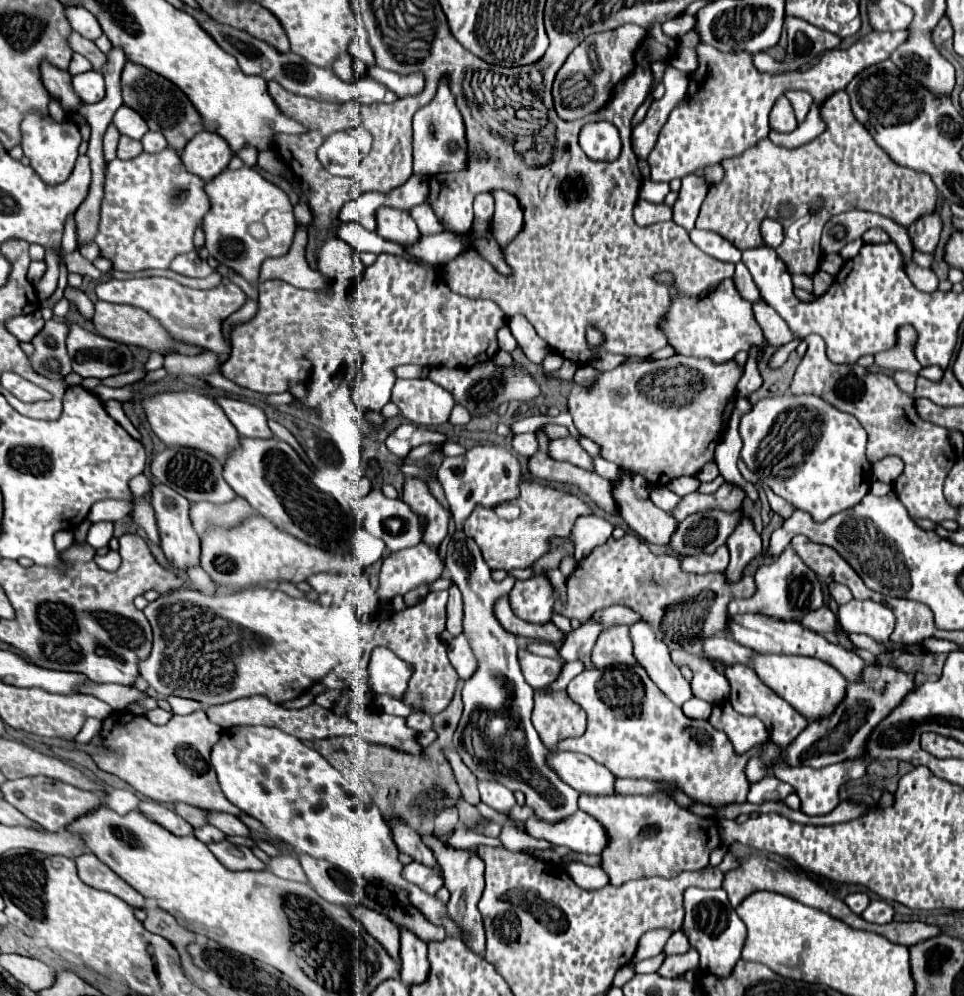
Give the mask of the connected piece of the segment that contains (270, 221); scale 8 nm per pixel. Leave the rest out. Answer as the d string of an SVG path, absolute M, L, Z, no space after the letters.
M242 167L238 171L226 169L208 181L204 191L212 205L200 223L206 231L208 253L218 263L238 271L250 285L258 287L264 259L286 255L294 241L296 219L288 195L252 167Z

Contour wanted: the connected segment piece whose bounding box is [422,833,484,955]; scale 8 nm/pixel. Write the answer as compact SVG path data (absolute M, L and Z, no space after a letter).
M422 835L422 841L426 843L426 847L432 849L440 869L442 869L442 877L444 877L444 887L450 891L450 901L448 901L448 915L450 919L454 919L454 923L458 923L458 927L462 927L462 935L466 935L464 945L470 947L470 951L474 951L476 955L484 953L484 927L482 927L482 917L478 911L478 899L484 891L484 863L478 857L478 853L474 849L454 849L450 847L444 839L436 837L436 835Z

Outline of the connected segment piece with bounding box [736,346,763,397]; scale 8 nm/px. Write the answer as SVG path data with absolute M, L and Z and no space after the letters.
M753 346L748 352L748 360L744 366L744 373L736 387L736 390L739 390L736 391L738 397L748 397L759 389L763 383L756 361L757 351L757 348Z

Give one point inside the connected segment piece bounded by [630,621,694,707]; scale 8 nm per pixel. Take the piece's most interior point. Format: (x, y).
(653, 655)

